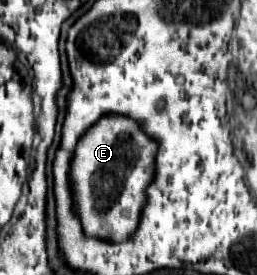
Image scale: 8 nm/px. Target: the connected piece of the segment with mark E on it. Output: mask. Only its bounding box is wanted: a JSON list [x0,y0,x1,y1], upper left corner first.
[71,117,155,241]

